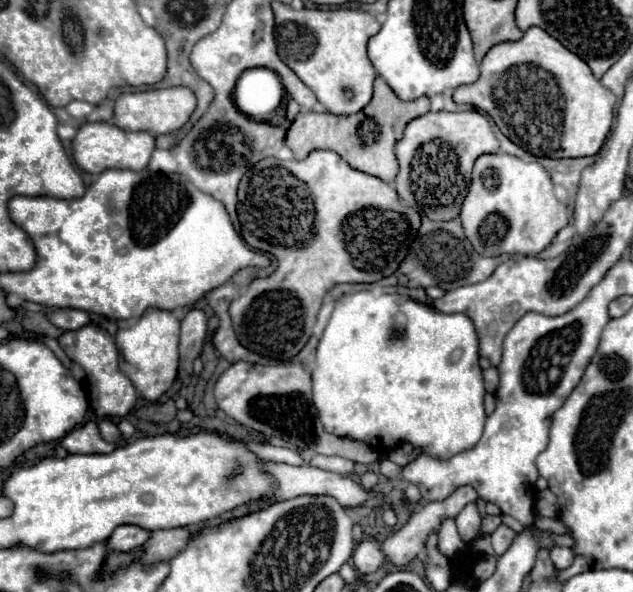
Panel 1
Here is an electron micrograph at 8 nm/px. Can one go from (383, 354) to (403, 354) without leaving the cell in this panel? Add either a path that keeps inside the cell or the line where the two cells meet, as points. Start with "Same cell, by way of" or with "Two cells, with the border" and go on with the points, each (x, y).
Same cell, by way of (393, 355)

